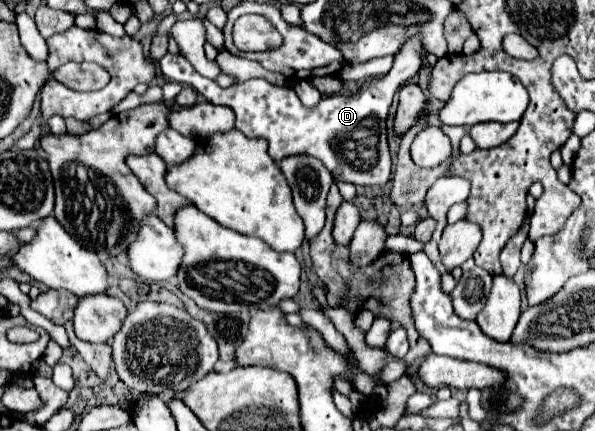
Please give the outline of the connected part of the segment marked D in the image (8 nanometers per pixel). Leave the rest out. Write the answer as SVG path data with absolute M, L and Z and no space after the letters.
M413 36L405 42L399 54L395 54L393 68L383 78L367 80L357 94L333 94L323 96L315 108L305 108L289 86L275 86L267 80L247 80L229 88L217 86L217 82L199 76L193 66L179 54L167 52L159 68L161 72L179 82L199 90L209 102L227 106L235 112L235 128L247 138L265 138L269 142L269 156L279 162L293 154L311 154L331 170L333 178L383 188L391 176L391 156L387 146L385 120L393 94L411 80L423 64L421 36Z

